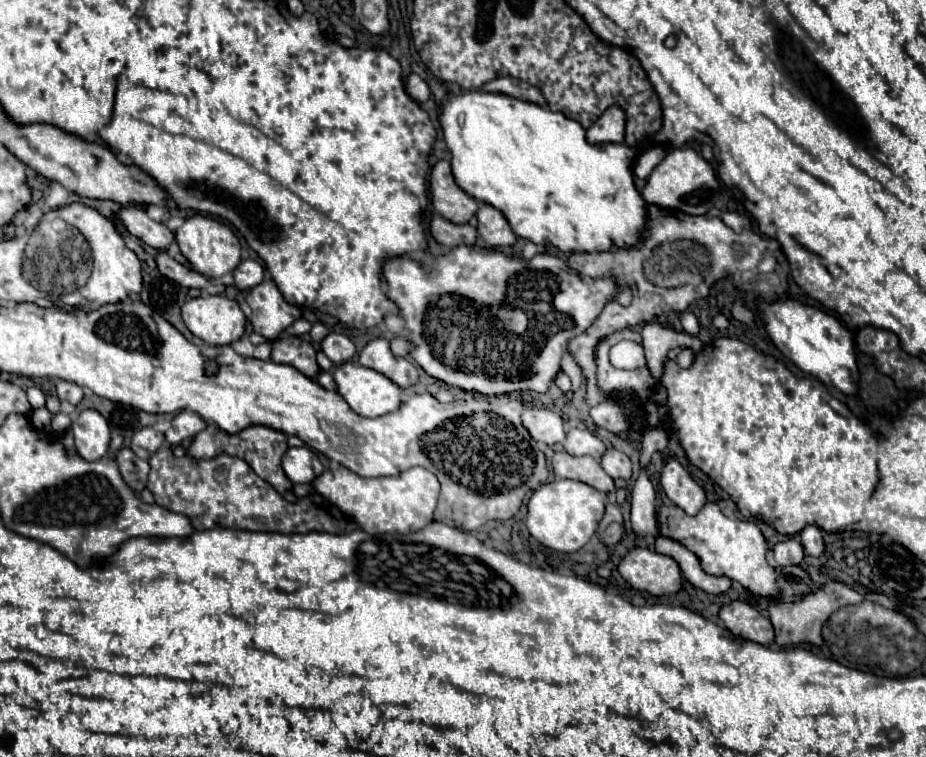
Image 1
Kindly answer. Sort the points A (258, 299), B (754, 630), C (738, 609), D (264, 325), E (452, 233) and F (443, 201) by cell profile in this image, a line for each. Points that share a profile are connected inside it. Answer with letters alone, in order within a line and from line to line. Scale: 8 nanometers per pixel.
A D
B C
E
F

